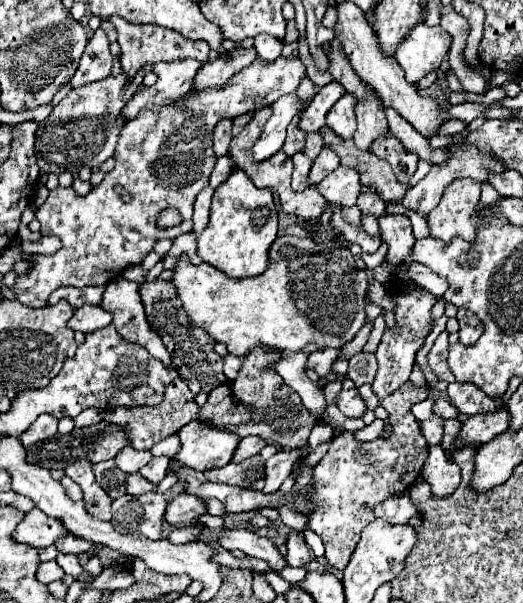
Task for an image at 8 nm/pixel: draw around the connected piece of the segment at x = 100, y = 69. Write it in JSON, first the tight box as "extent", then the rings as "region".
{"extent":[70,27,112,89],"region":[[[100,27],[96,29],[94,37],[88,41],[88,47],[80,59],[78,71],[74,73],[70,85],[72,89],[78,89],[82,85],[94,83],[98,79],[106,79],[112,71],[112,53],[110,53],[110,41],[106,31]]]}

